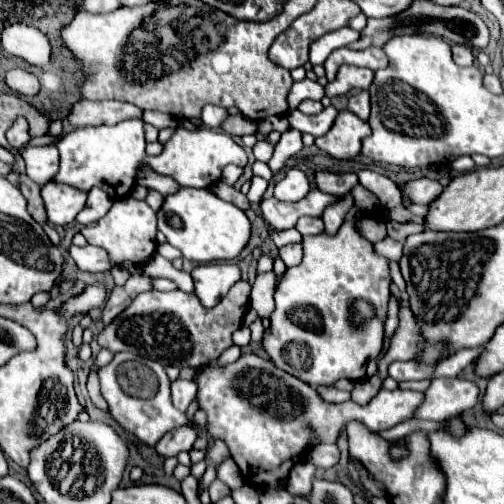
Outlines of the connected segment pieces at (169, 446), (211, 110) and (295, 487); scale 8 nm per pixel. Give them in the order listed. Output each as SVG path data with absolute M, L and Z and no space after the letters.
M192 422L190 426L184 426L180 430L172 430L168 432L158 444L156 444L156 452L162 458L170 458L176 456L182 450L190 450L192 444L196 440L196 424Z
M208 104L204 106L202 110L202 120L204 120L204 126L208 128L220 128L222 122L228 118L228 110L222 108L222 106L214 106L214 104Z
M300 462L292 468L290 480L288 480L288 492L292 496L310 496L312 492L312 482L316 478L316 466L310 462Z

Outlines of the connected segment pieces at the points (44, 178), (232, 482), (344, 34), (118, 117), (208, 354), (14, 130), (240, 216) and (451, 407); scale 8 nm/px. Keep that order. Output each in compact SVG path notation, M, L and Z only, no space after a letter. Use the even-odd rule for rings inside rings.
M55 144L26 148L22 152L22 158L26 162L26 176L40 186L50 182L58 174L60 156Z
M228 456L224 458L218 466L216 466L216 478L220 478L224 484L228 484L232 490L242 486L242 478L240 478L240 470L234 464L234 460Z
M338 28L338 30L332 30L324 36L320 36L318 40L314 40L310 44L310 62L312 66L318 66L318 64L324 64L326 58L340 46L348 46L350 42L354 42L358 38L358 32L356 30L350 30L350 28Z
M78 100L68 114L68 122L74 128L80 126L100 126L100 124L118 124L128 118L140 118L142 110L136 108L134 104L128 102L118 102L118 100L102 100L102 102L92 102L92 100Z
M238 280L214 308L204 308L194 292L142 292L108 328L100 332L98 344L114 354L134 352L152 358L162 366L198 368L208 360L216 360L228 346L232 346L232 334L242 326L242 318L250 306L250 290L250 282Z
M18 118L14 122L14 126L6 132L6 140L8 140L10 146L16 146L16 148L24 146L30 140L30 136L28 136L28 124L26 124L24 118Z
M180 186L178 192L164 198L162 208L156 212L158 230L166 236L166 242L182 252L184 258L192 262L212 262L212 260L232 260L240 254L250 238L250 220L246 214L220 200L208 188L186 188ZM178 220L178 226L174 224Z
M434 378L428 390L424 392L422 404L414 410L416 420L446 420L454 414L460 414L468 408L472 408L478 402L478 386L468 380L460 378Z

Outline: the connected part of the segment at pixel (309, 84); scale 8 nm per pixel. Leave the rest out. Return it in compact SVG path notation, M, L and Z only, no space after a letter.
M300 80L300 82L294 82L290 94L288 94L288 104L290 108L298 108L298 104L306 98L312 98L312 100L320 100L324 96L324 86L314 82L314 80Z

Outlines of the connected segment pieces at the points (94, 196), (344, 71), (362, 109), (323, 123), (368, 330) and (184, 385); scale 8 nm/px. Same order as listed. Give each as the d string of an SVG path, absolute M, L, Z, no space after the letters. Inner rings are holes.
M94 186L88 192L88 202L86 202L84 210L76 216L76 222L80 222L80 224L92 224L92 222L100 220L110 210L112 204L114 204L114 200L102 188Z
M342 66L336 80L326 84L326 96L338 96L346 94L350 90L368 90L374 80L374 72L368 68L356 68L356 66Z
M360 92L360 94L350 96L348 110L354 112L364 122L368 122L368 116L370 116L370 98L368 98L368 92Z
M334 106L324 108L316 116L306 116L300 110L290 110L286 114L292 128L298 128L300 132L308 132L312 136L324 136L332 128L332 122L336 120L336 116L338 116L338 110Z
M344 222L340 226L340 230L334 236L328 234L318 234L318 236L304 236L304 258L298 266L290 268L282 280L282 284L278 286L276 294L274 294L274 302L276 308L270 314L270 328L264 330L264 338L262 338L262 346L266 350L266 354L270 356L272 362L276 362L276 366L280 366L282 370L286 370L288 374L294 374L296 378L308 382L310 386L320 386L320 384L334 384L340 378L348 378L348 380L362 380L366 374L366 362L374 360L378 356L378 352L382 350L382 340L384 340L384 320L386 320L386 304L388 304L388 296L390 296L390 278L388 278L388 260L374 254L372 242L368 242L366 238L360 238L360 234L356 234L354 222Z
M178 378L178 380L172 382L170 390L172 390L172 402L174 402L174 406L180 412L186 412L188 404L196 396L196 384L194 384L194 380L182 380L182 378Z

